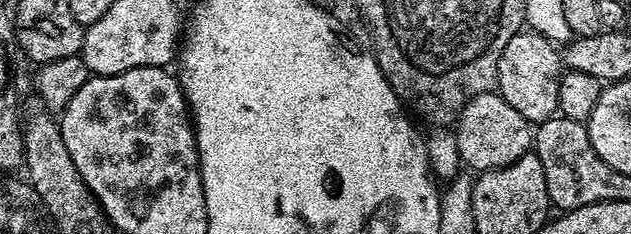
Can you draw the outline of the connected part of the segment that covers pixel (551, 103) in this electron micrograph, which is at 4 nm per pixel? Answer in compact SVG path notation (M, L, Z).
M523 29L511 37L498 61L496 91L530 123L548 120L557 112L562 57L557 46L540 33Z

